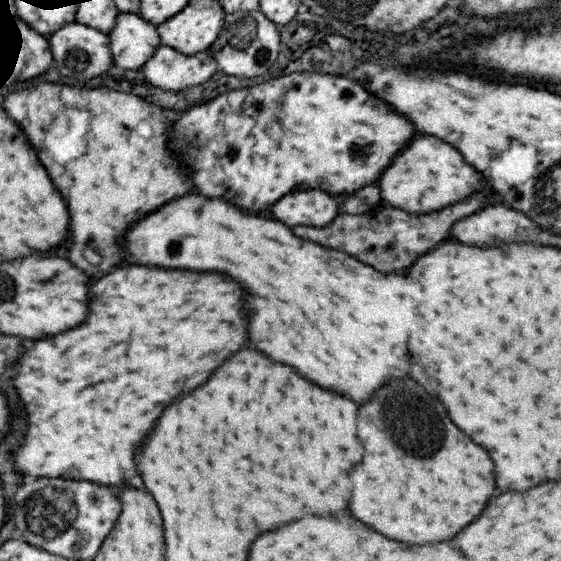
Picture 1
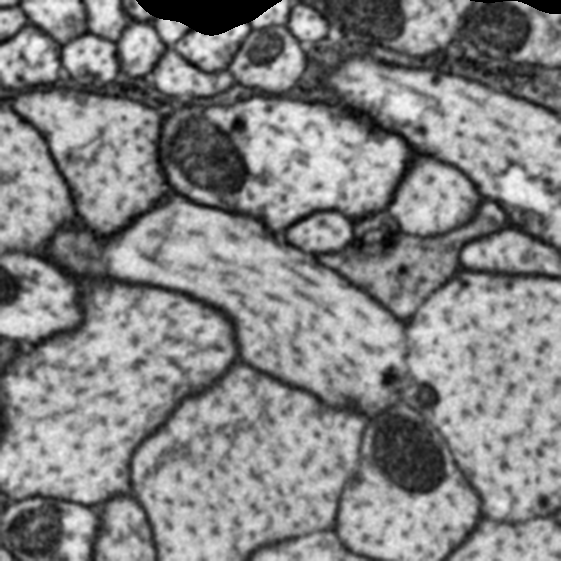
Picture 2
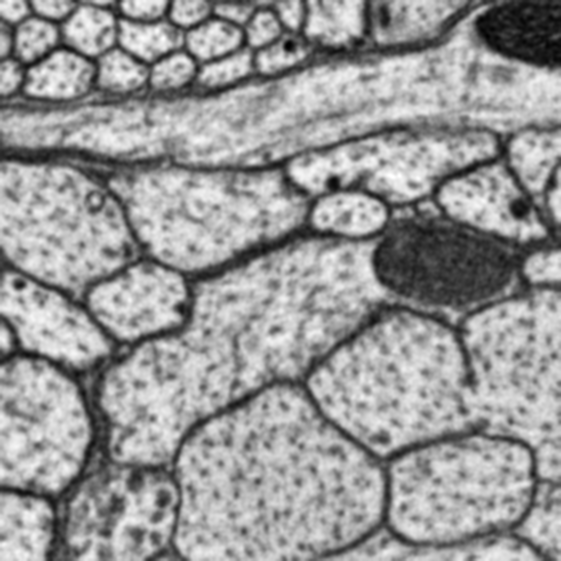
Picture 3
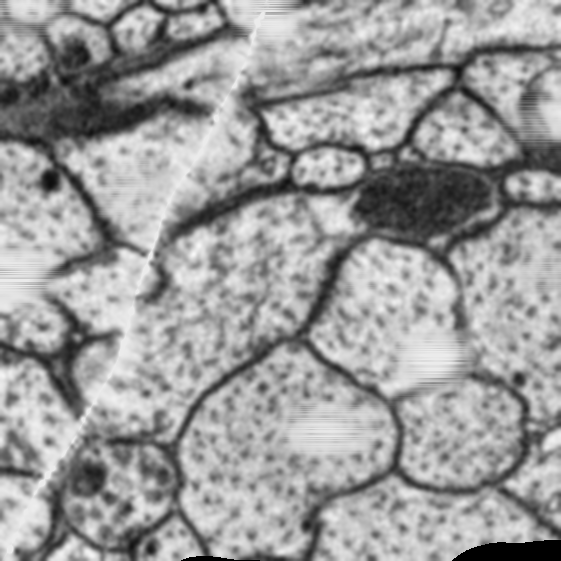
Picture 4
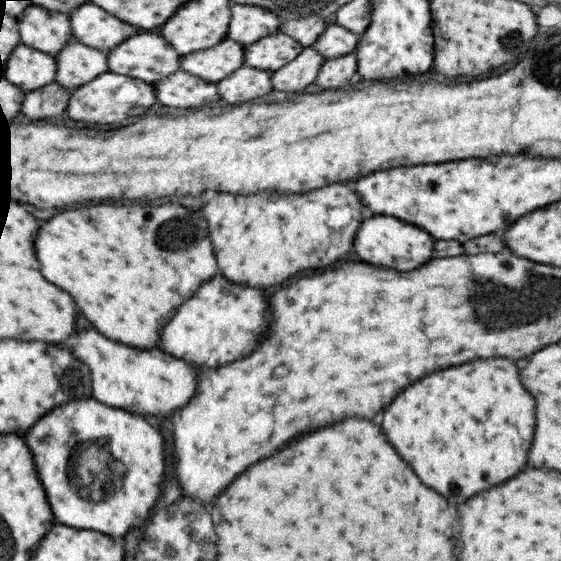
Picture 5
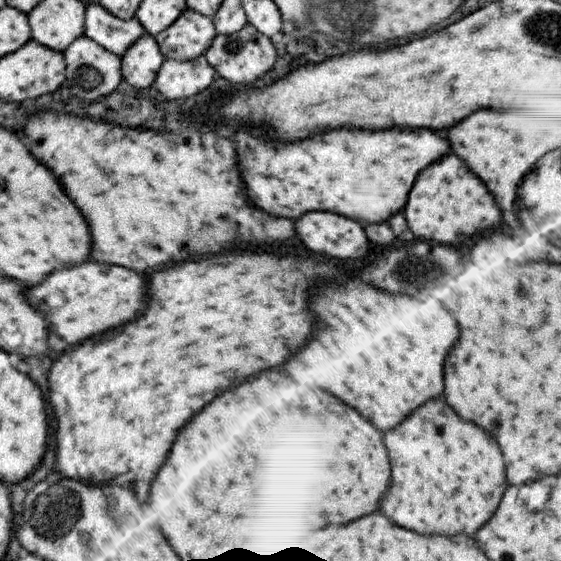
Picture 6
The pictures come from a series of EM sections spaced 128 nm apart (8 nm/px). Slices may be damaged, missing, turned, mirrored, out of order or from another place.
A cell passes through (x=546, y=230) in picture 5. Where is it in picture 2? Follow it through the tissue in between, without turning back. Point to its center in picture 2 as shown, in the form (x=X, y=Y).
(x=433, y=198)

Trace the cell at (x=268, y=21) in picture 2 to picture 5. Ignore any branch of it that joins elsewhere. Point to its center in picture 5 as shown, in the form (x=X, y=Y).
(x=335, y=42)

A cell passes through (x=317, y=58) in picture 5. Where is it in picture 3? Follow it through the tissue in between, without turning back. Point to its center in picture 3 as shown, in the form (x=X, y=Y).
(x=218, y=75)

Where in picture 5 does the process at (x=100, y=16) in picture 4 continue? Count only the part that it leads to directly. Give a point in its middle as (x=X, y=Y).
(x=213, y=65)

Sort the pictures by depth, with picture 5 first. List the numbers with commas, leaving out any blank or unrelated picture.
5, 3, 4, 6, 1, 2

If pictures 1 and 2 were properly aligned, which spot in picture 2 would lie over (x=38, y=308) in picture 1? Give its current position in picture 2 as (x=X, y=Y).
(x=58, y=317)

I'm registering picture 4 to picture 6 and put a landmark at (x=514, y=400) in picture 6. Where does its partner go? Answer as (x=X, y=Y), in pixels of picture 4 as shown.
(x=522, y=351)

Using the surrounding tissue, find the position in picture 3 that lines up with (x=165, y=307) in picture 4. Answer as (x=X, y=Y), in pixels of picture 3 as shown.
(x=169, y=337)

